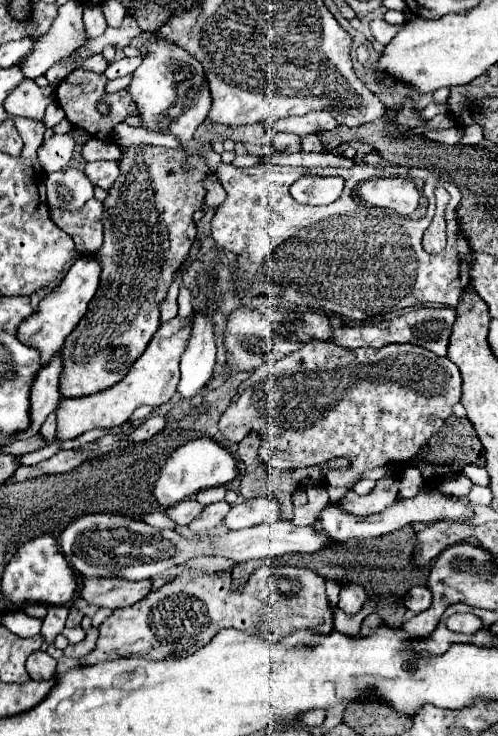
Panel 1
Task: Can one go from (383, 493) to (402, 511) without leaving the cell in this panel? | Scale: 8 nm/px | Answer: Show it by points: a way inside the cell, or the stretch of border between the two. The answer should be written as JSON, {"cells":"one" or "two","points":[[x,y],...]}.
{"cells":"two","points":[[338,502],[339,506],[342,506],[346,511],[354,515],[368,516],[385,511],[397,501]]}

